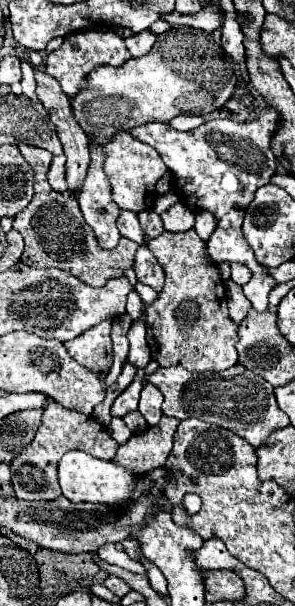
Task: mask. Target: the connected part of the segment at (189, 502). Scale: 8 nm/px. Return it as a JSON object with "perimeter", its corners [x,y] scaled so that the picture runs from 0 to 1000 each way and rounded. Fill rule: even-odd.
{"perimeter":[[[637,814],[631,820],[624,820],[624,827],[617,827],[617,837],[624,837],[624,843],[637,847],[637,850],[664,850],[671,843],[678,843],[678,820],[671,817],[658,817],[658,814]]]}

